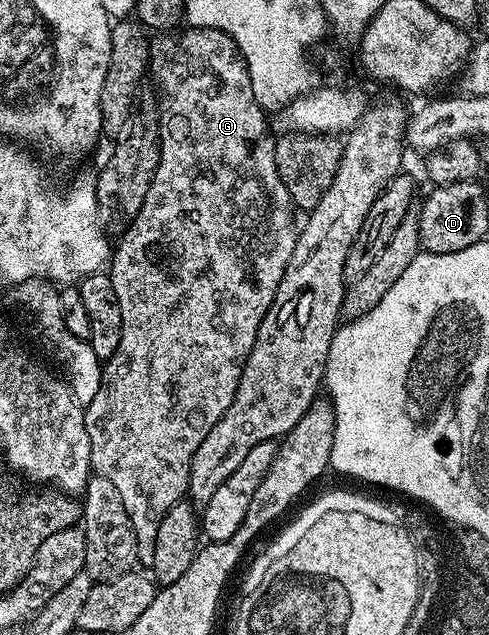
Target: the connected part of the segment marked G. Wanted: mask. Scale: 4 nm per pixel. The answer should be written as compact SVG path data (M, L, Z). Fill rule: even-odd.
M184 28L179 32L168 32L157 38L160 39L157 42L155 39L149 45L148 61L150 78L152 74L153 80L156 81L154 90L158 95L160 159L150 188L146 192L146 200L141 204L135 218L127 223L128 231L121 236L120 243L115 243L112 252L110 273L114 292L118 292L118 308L122 308L122 340L118 340L114 356L110 356L103 363L98 396L94 396L94 400L84 411L86 436L90 436L93 471L106 476L106 480L110 480L114 488L118 488L118 496L122 496L122 504L134 528L136 556L139 565L144 568L151 567L154 560L154 540L158 536L158 524L162 516L188 493L190 466L194 452L198 452L198 444L206 440L206 432L210 432L210 428L218 424L226 408L230 408L234 392L238 392L242 368L254 348L258 328L276 299L278 284L282 284L282 276L286 272L286 264L290 264L290 256L294 256L294 244L298 233L298 226L292 223L292 197L290 192L286 192L286 184L282 184L278 176L276 138L268 131L268 122L264 119L265 111L252 99L248 69L232 37L221 30Z

